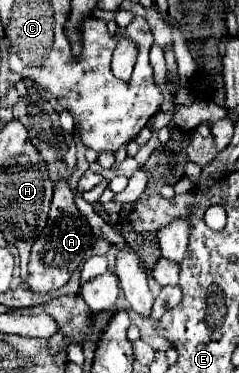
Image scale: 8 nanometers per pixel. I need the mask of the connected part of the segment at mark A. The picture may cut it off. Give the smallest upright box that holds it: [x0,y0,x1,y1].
[28,181,96,293]

